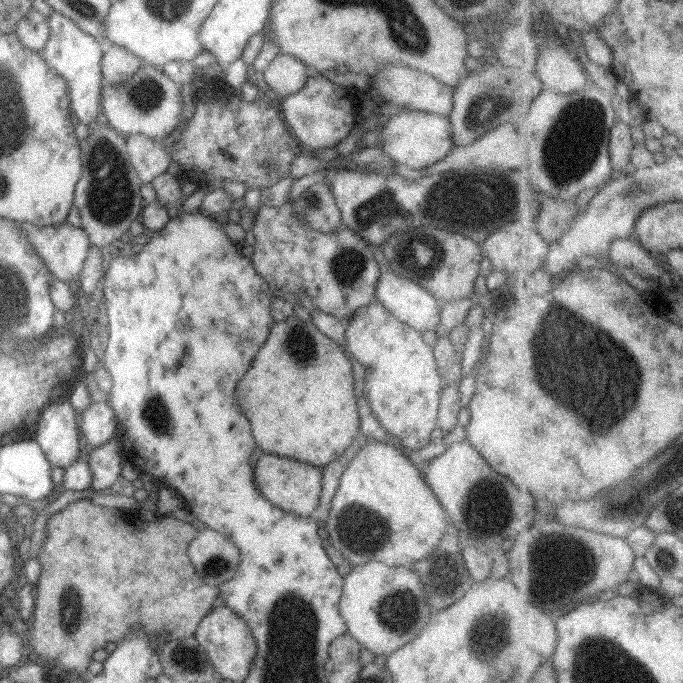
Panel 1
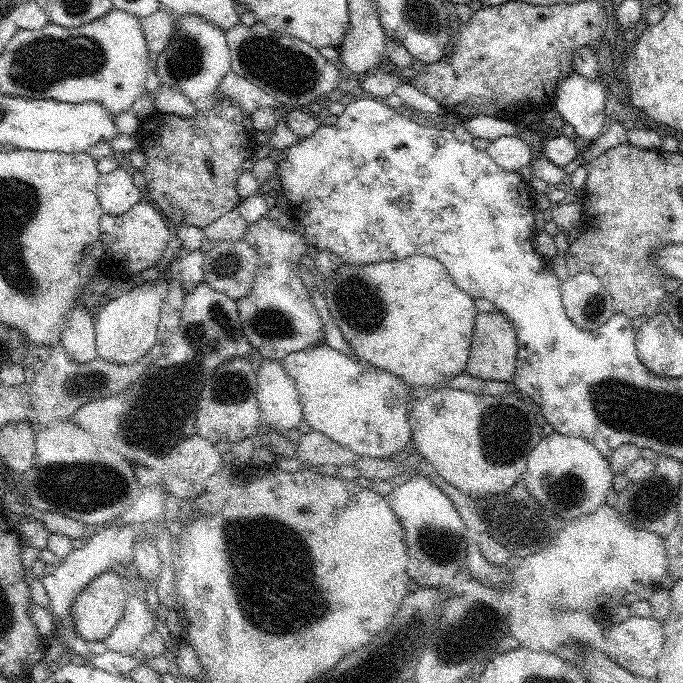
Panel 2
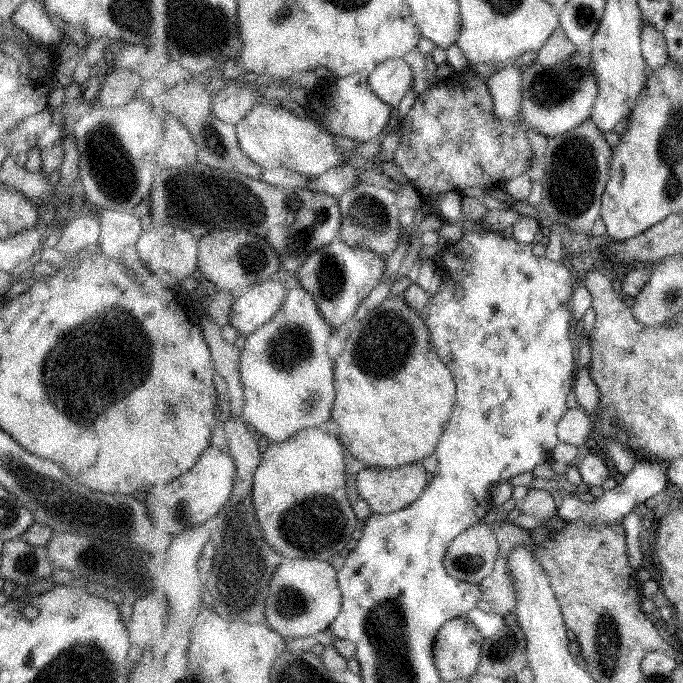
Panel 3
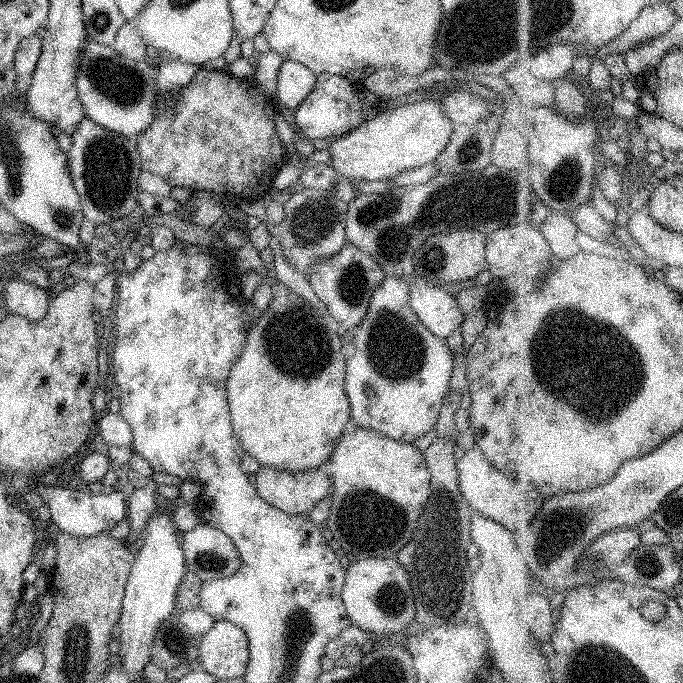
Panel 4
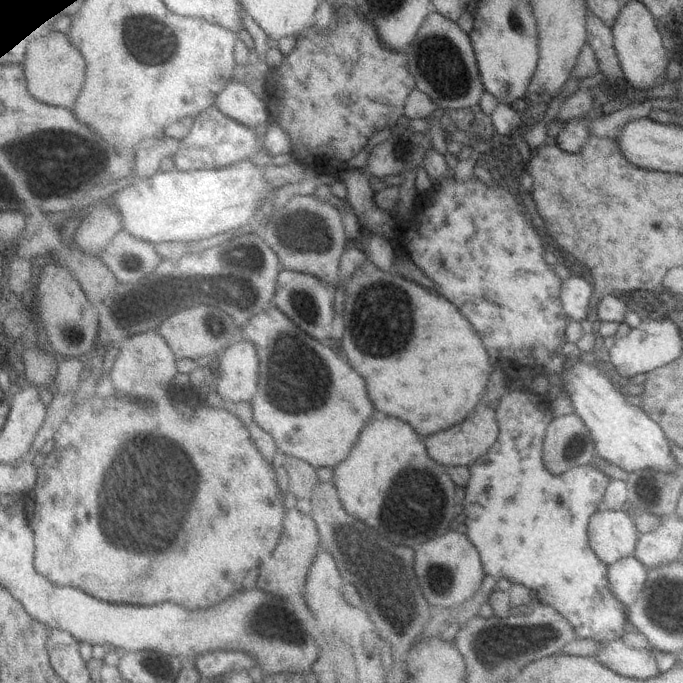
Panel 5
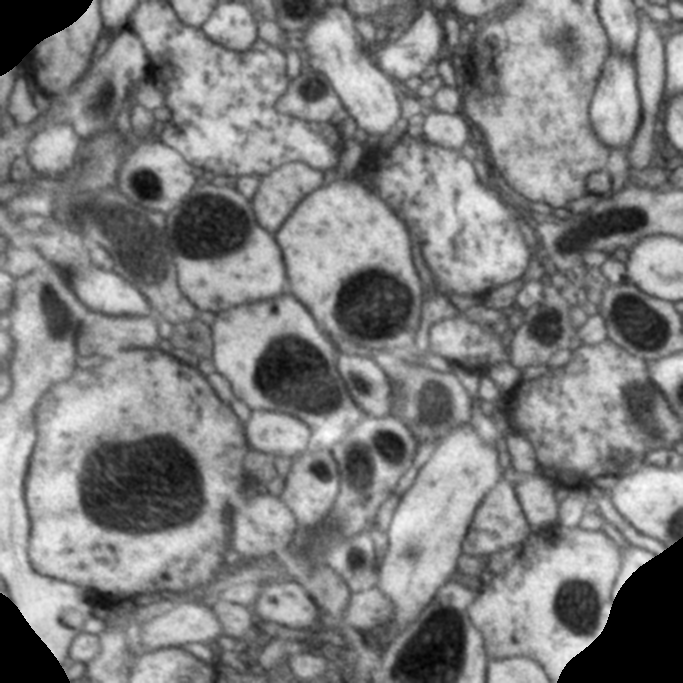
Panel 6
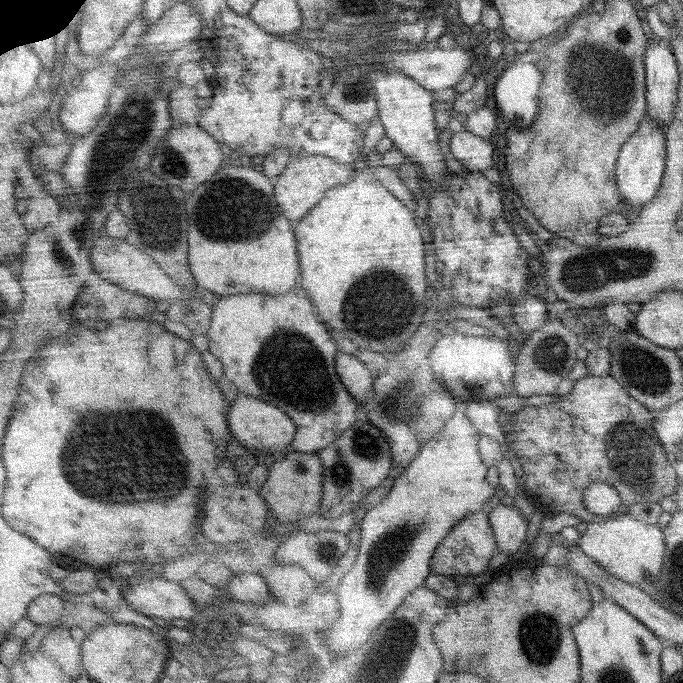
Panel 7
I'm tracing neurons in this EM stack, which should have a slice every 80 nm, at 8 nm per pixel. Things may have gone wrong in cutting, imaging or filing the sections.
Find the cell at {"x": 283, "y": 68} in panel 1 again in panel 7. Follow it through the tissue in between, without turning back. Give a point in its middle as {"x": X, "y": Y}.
{"x": 509, "y": 527}

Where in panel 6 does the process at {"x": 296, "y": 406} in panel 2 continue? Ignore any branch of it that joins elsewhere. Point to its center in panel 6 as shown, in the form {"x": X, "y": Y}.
{"x": 271, "y": 432}

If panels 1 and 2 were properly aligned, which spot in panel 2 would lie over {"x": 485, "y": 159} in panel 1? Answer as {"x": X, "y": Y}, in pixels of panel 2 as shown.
{"x": 117, "y": 406}

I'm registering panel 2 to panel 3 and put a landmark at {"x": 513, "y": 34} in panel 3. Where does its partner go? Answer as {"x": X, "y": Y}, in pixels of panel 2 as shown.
{"x": 120, "y": 66}

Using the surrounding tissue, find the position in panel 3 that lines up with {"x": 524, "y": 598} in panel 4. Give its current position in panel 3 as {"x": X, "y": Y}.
{"x": 158, "y": 598}

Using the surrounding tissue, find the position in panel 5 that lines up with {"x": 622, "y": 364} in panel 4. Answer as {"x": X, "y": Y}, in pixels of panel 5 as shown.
{"x": 120, "y": 516}

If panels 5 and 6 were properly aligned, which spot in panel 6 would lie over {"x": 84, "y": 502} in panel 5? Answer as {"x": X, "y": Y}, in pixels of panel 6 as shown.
{"x": 115, "y": 542}

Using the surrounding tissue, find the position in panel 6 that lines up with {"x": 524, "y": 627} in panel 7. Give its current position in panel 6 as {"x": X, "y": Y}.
{"x": 564, "y": 597}

